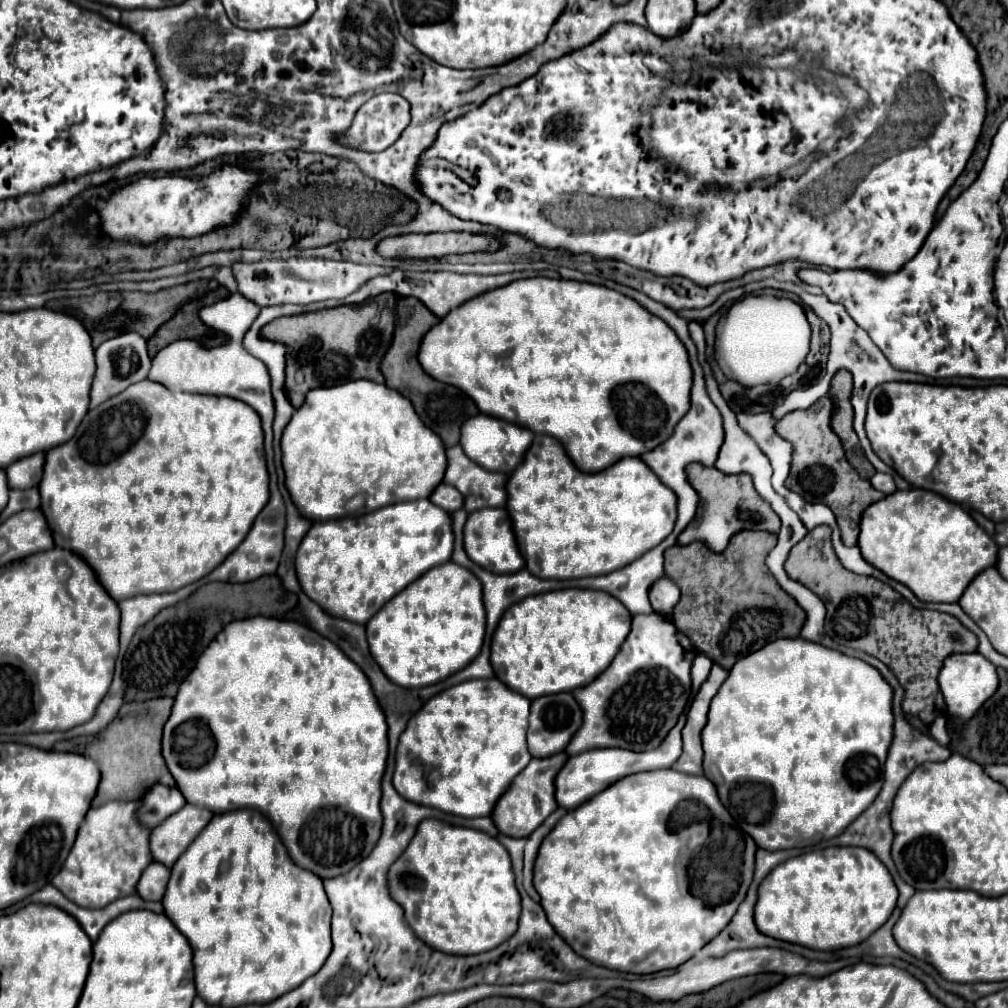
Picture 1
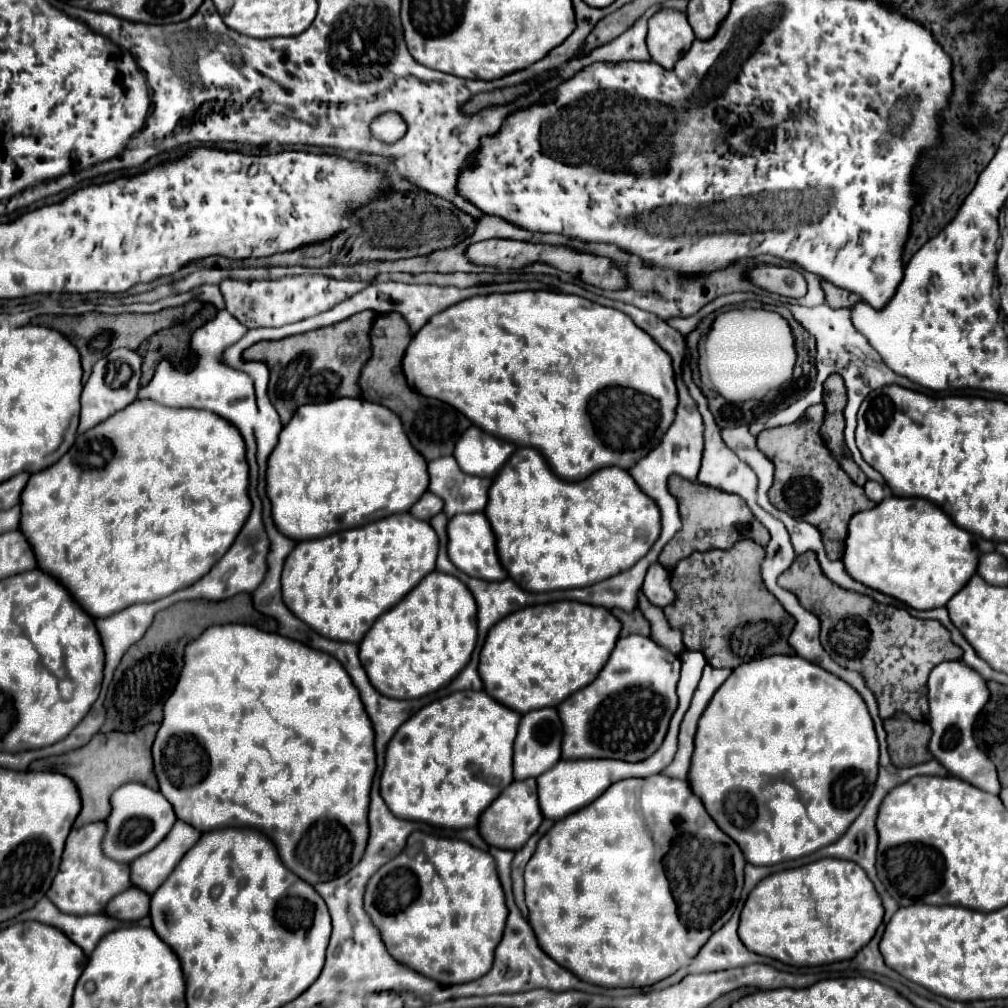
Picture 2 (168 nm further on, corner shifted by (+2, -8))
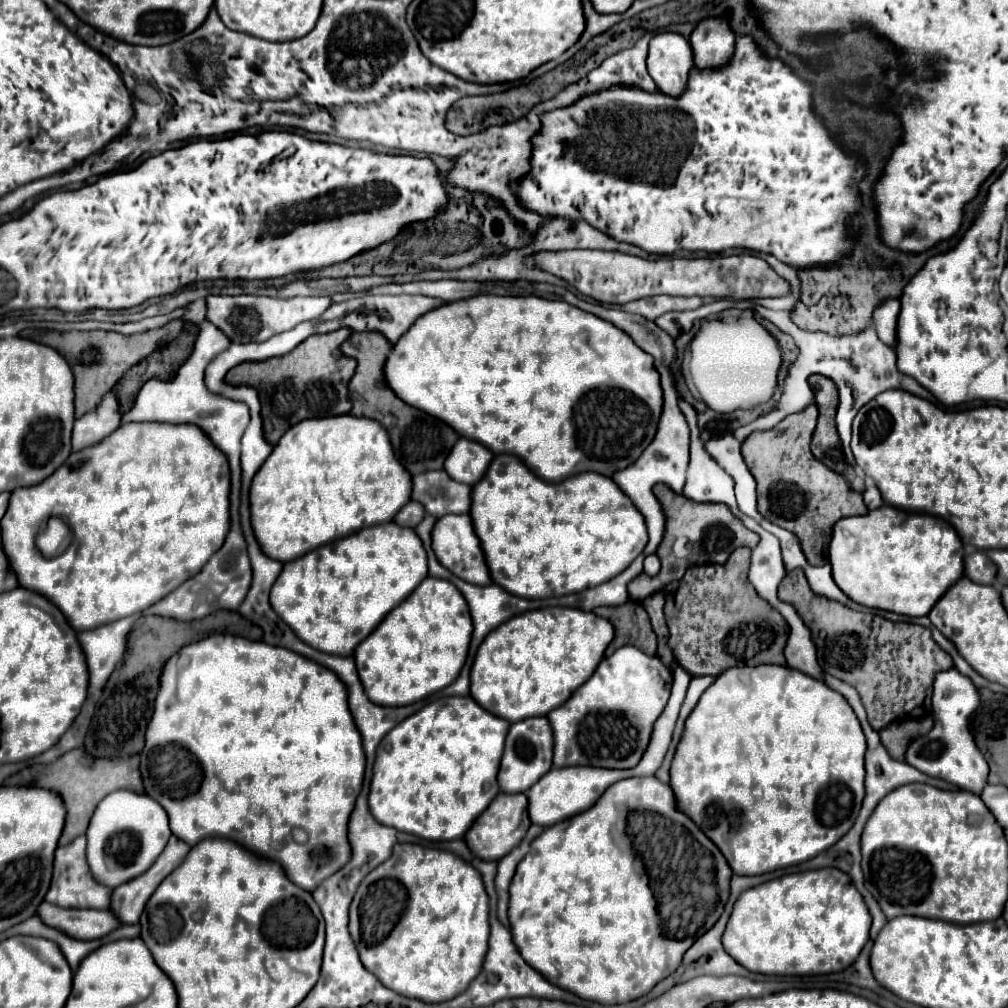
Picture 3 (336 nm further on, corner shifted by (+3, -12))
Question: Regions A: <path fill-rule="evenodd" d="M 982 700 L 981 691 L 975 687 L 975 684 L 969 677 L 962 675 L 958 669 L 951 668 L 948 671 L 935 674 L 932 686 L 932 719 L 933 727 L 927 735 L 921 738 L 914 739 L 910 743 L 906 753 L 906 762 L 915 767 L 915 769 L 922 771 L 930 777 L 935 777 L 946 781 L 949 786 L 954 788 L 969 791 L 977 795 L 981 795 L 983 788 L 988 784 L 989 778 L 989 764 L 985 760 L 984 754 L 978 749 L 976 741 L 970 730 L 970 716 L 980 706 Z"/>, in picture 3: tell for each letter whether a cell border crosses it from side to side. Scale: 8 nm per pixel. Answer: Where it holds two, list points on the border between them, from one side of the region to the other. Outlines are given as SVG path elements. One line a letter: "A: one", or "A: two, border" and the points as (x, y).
A: one

